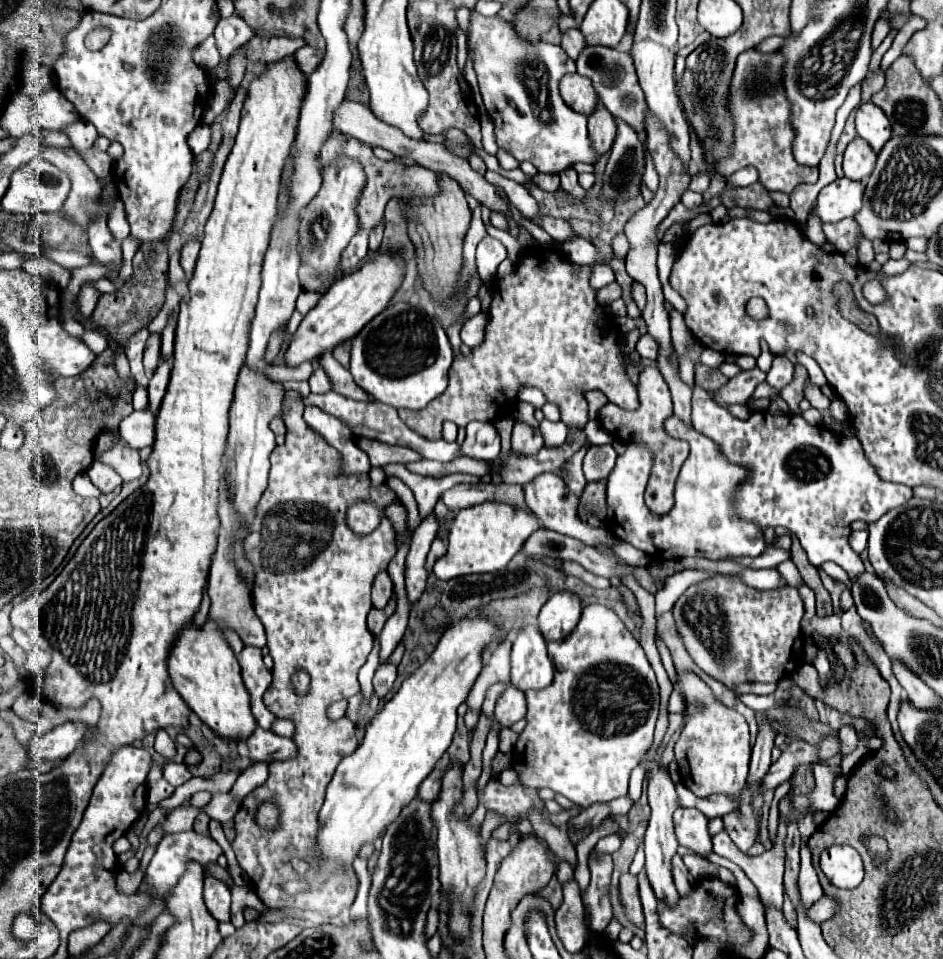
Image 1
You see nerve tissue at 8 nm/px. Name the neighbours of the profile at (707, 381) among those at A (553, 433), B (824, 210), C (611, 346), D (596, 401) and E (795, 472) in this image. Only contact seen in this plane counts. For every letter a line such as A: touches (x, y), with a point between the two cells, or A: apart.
A: apart
B: apart
C: apart
D: apart
E: touches (703, 388)

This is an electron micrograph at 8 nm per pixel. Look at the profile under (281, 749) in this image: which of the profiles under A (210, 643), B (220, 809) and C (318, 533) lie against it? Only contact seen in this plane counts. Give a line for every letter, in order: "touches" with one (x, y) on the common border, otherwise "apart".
A: touches (251, 734)
B: apart
C: touches (288, 759)

